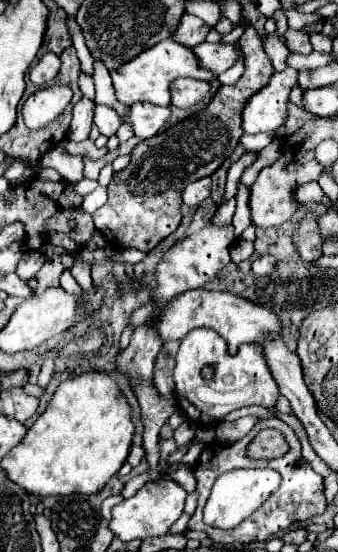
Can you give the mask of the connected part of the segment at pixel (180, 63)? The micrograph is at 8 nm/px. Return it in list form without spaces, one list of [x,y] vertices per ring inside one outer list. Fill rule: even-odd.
[[[172,38],[158,42],[156,46],[148,48],[144,54],[138,54],[136,60],[126,62],[120,70],[112,72],[110,76],[112,76],[114,88],[116,88],[116,98],[126,106],[132,106],[136,102],[152,102],[158,106],[168,106],[170,104],[170,84],[180,76],[198,78],[198,80],[206,80],[206,82],[216,80],[216,76],[200,64],[200,60],[192,52],[192,48],[178,44]]]

